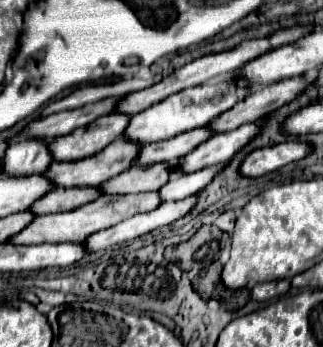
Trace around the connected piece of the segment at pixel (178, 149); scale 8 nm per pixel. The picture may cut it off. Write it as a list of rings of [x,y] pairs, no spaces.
[[[205,125],[205,127],[197,127],[193,131],[185,131],[181,135],[175,135],[173,139],[143,145],[137,163],[159,163],[159,161],[175,163],[177,159],[189,155],[195,147],[199,147],[201,143],[211,139],[213,135],[215,135],[215,131]]]

